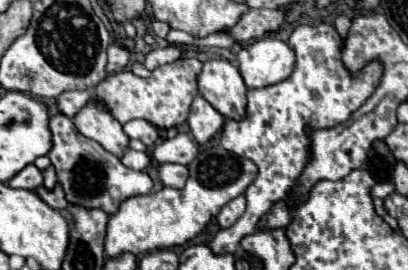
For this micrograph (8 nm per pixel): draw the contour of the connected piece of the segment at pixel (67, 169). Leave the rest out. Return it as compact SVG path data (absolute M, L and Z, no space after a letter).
M64 114L52 116L48 126L52 130L52 148L48 152L48 158L56 166L58 182L62 184L68 202L82 204L86 208L102 208L108 214L114 214L126 198L148 194L152 190L152 178L146 172L126 168L122 162L118 162L118 156L104 150L98 142L82 136L76 130L74 122Z

